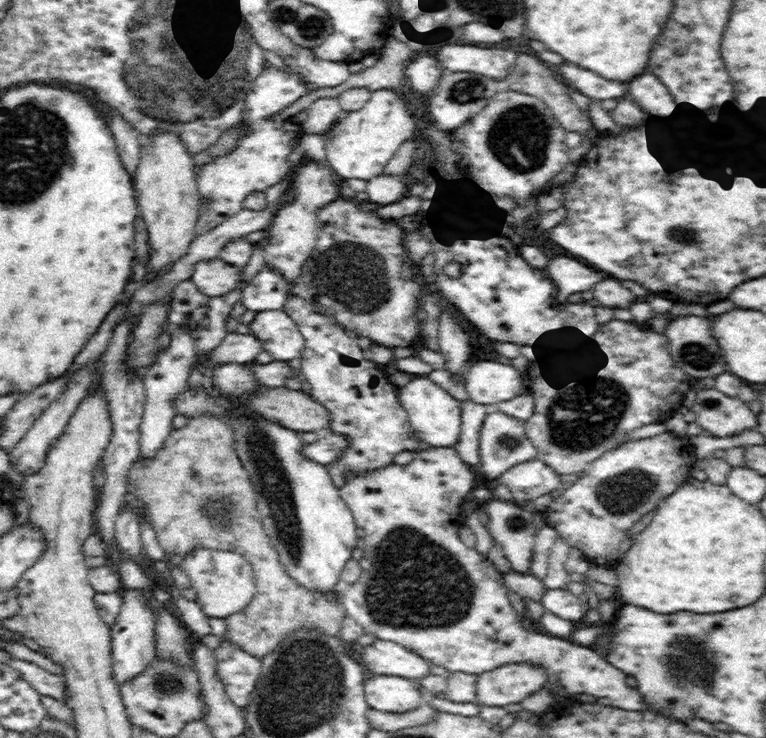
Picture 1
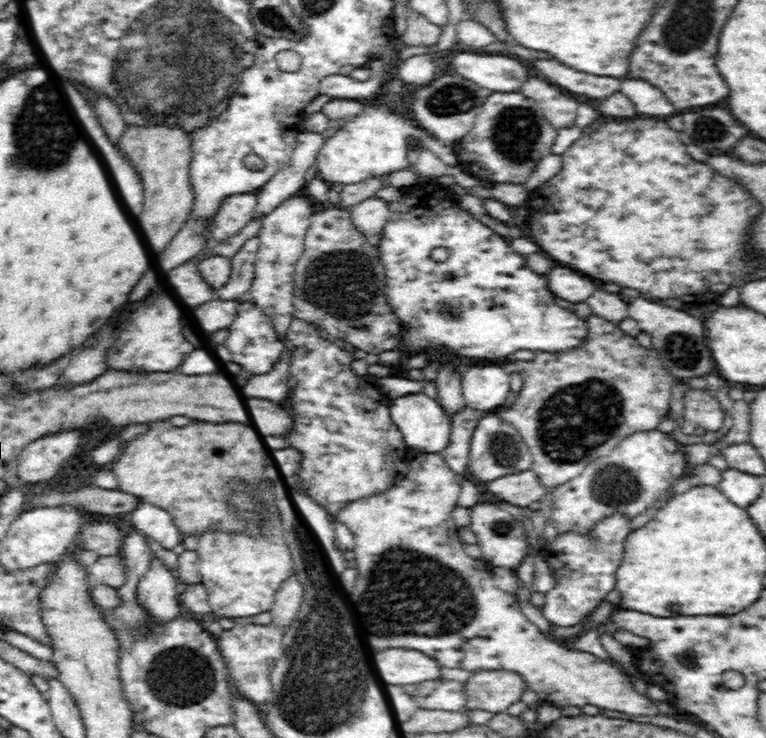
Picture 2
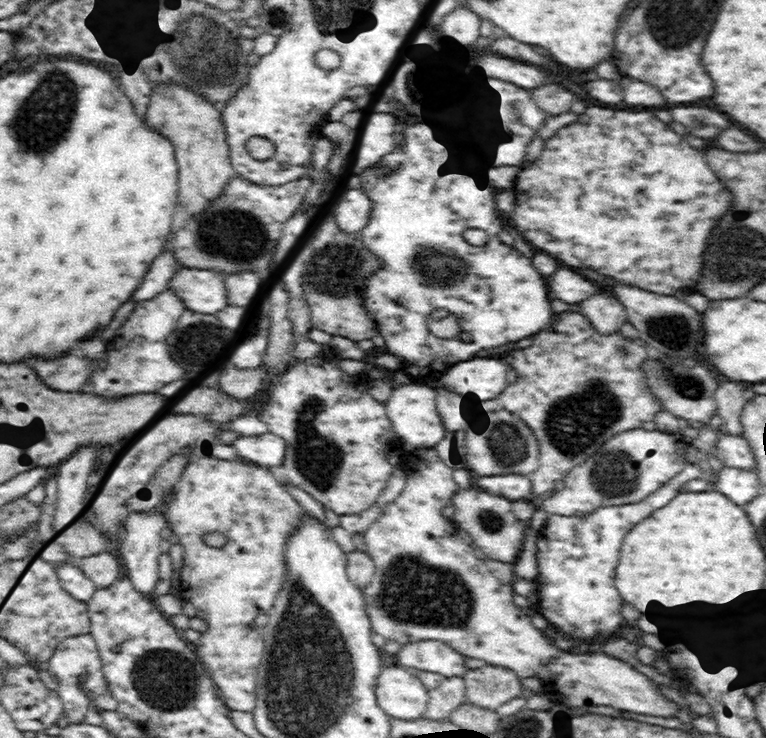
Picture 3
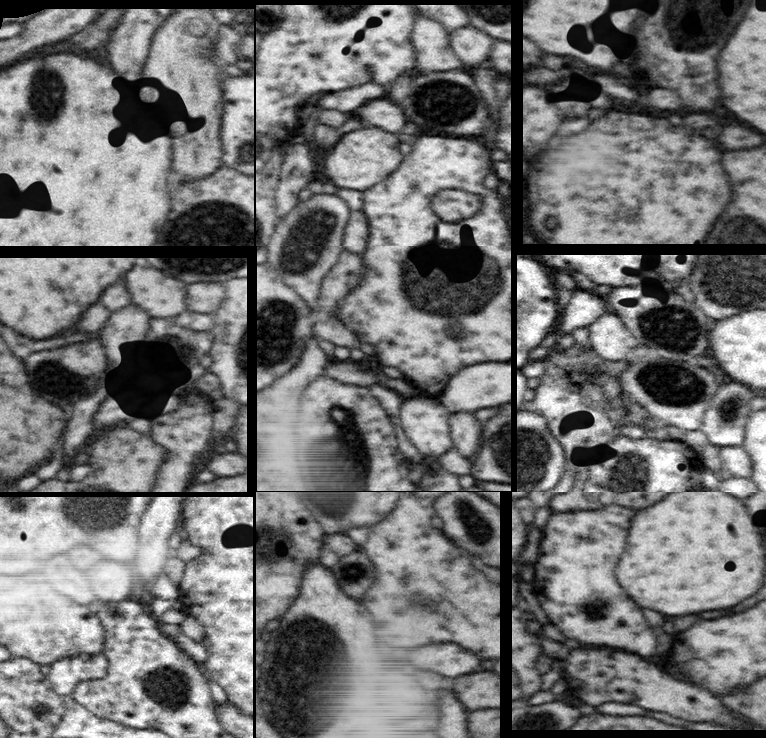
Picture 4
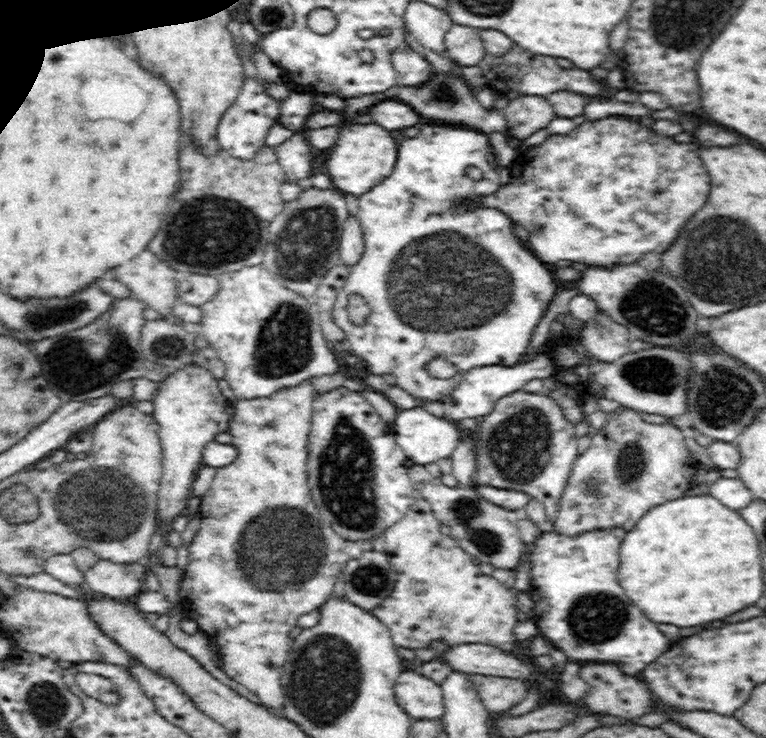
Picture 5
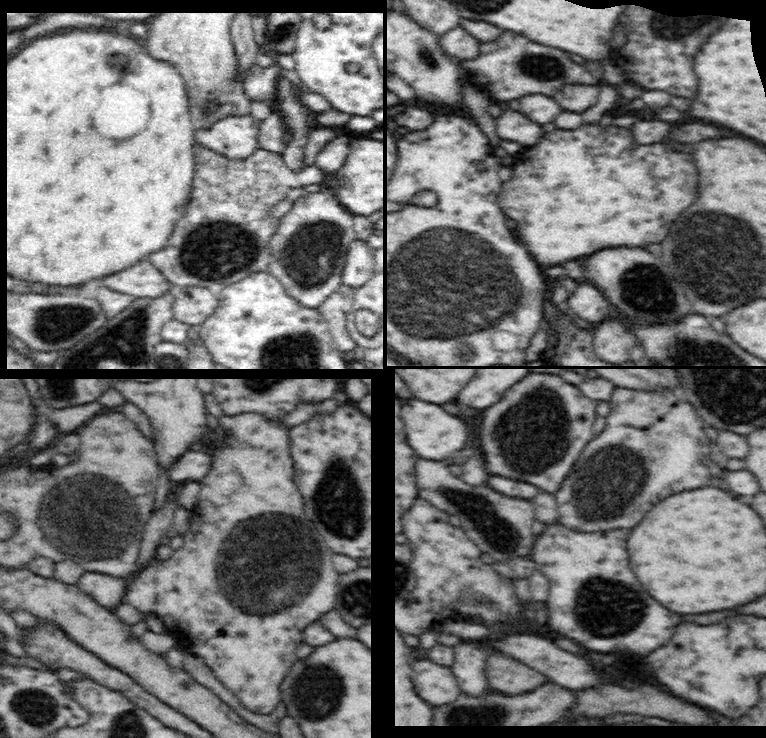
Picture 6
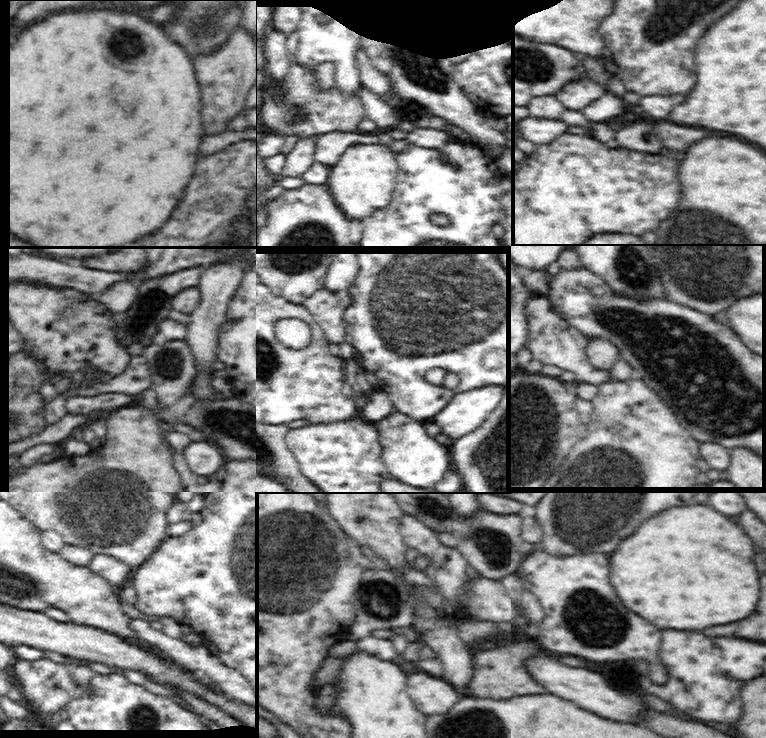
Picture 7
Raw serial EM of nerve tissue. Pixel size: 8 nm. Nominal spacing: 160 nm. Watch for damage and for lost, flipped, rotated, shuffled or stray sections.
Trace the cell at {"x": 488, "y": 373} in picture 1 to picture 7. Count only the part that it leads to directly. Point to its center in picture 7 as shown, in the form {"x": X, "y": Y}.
{"x": 468, "y": 412}

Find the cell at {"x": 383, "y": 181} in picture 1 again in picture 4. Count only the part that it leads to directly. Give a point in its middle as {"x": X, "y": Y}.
{"x": 357, "y": 232}

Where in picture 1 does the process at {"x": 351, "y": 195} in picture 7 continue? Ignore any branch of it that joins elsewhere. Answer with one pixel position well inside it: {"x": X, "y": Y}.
{"x": 359, "y": 147}

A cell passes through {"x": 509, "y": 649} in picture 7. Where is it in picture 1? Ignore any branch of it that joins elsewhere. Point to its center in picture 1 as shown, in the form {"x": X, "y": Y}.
{"x": 503, "y": 687}

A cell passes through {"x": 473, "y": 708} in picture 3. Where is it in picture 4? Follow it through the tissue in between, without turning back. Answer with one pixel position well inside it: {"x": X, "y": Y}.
{"x": 484, "y": 725}

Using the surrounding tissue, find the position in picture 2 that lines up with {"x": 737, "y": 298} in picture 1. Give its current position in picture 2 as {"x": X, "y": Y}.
{"x": 734, "y": 300}

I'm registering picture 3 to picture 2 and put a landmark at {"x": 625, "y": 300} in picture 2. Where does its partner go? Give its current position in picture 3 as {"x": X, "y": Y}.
{"x": 624, "y": 294}

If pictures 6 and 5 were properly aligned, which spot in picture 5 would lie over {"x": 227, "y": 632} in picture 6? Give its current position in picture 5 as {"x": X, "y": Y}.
{"x": 240, "y": 622}

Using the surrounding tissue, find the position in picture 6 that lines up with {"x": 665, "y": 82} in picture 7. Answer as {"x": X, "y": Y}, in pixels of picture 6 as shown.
{"x": 664, "y": 82}

